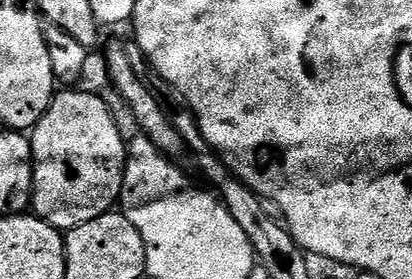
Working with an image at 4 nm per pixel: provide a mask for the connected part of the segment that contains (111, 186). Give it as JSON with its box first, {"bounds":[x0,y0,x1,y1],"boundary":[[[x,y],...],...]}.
{"bounds":[29,93,125,231],"boundary":[[[59,93],[52,96],[47,110],[43,112],[40,119],[29,133],[31,143],[31,161],[35,170],[32,168],[29,173],[29,205],[34,216],[40,217],[41,220],[47,221],[53,228],[66,231],[81,227],[81,223],[89,223],[89,219],[97,219],[102,213],[108,212],[116,204],[119,186],[121,184],[121,170],[125,160],[125,137],[119,134],[119,129],[115,126],[115,121],[111,118],[111,113],[107,110],[107,105],[99,97],[94,97],[91,93]]]}

